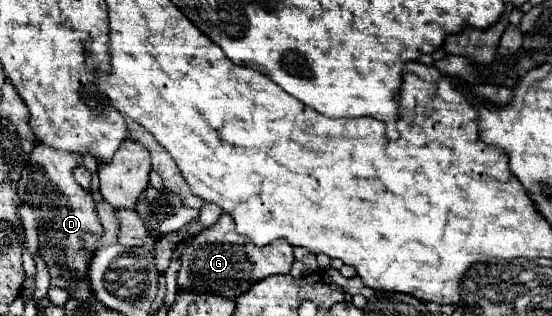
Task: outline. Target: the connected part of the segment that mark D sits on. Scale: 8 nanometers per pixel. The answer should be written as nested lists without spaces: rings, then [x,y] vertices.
[[[35,143],[29,155],[29,165],[21,171],[17,189],[21,201],[29,205],[37,217],[39,251],[49,265],[51,285],[65,289],[69,297],[93,299],[93,295],[89,293],[89,281],[85,281],[85,269],[89,257],[97,249],[97,241],[101,237],[101,223],[97,221],[95,201],[91,193],[81,189],[81,185],[77,185],[73,177],[73,167],[77,167],[79,163],[79,153],[57,151],[49,145]]]

